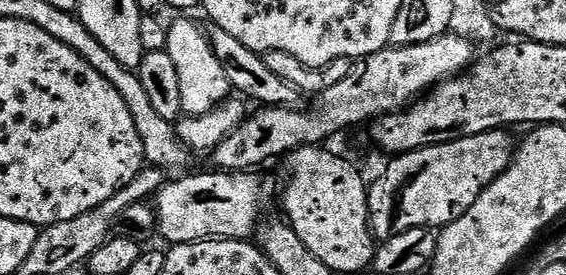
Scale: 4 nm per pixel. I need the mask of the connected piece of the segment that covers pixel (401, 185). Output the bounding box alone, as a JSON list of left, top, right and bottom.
[367,128,517,242]

